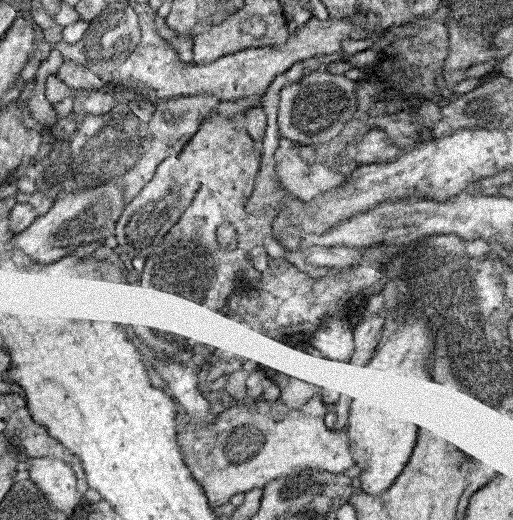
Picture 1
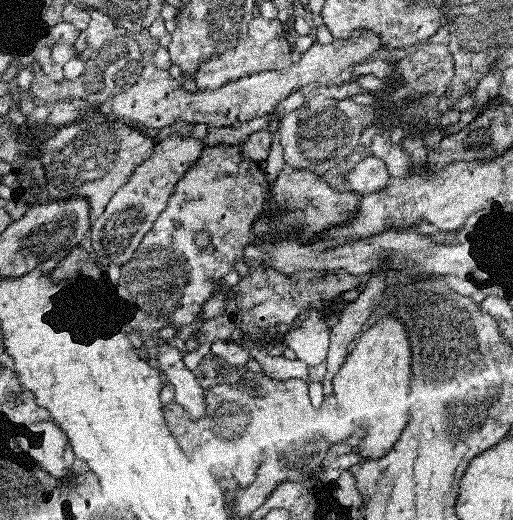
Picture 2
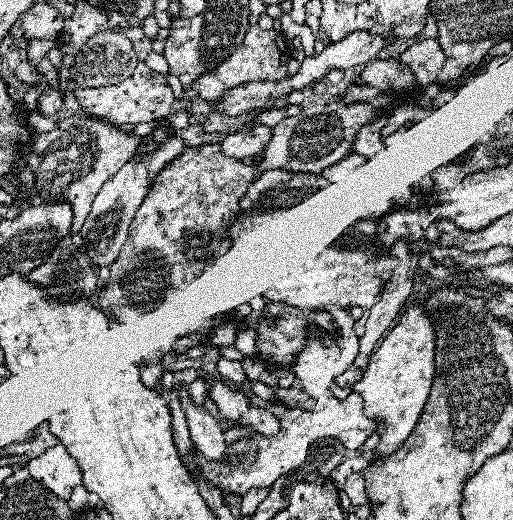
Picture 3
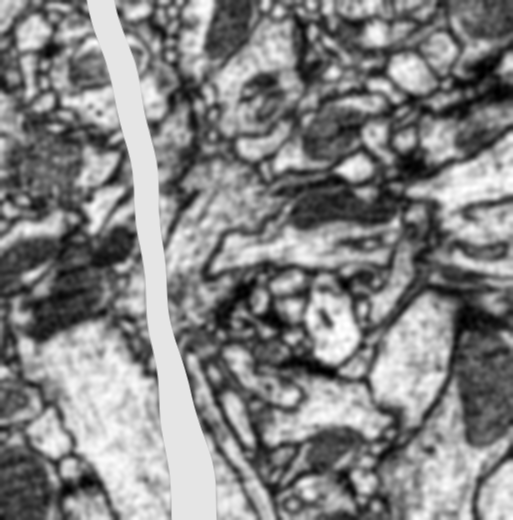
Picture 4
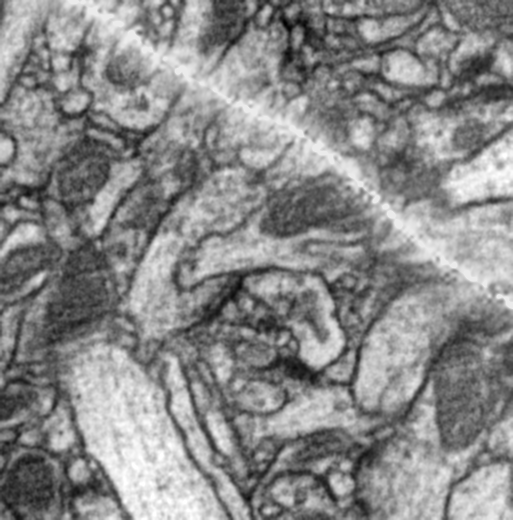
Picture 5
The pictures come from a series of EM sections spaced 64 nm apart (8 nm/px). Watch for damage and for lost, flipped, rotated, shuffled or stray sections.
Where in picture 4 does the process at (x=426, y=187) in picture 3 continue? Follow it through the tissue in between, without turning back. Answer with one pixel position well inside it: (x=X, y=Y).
(x=406, y=141)

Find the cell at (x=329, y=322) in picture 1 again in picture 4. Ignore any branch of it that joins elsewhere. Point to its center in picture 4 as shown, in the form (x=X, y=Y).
(x=329, y=319)

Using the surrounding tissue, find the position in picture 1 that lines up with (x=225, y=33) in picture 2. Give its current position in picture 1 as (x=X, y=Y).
(x=222, y=6)

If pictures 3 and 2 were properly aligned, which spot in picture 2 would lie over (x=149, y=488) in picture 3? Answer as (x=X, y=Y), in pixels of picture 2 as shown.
(x=134, y=452)

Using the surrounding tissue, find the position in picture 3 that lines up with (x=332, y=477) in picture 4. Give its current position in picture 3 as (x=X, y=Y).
(x=321, y=480)

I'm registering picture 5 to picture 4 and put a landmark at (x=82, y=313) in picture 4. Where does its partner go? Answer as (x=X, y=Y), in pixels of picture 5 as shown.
(x=91, y=314)

